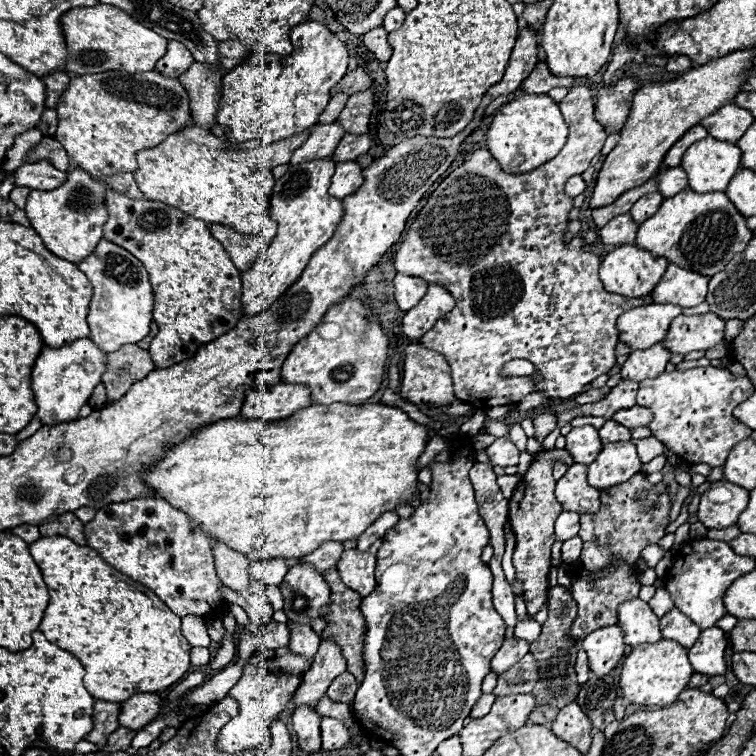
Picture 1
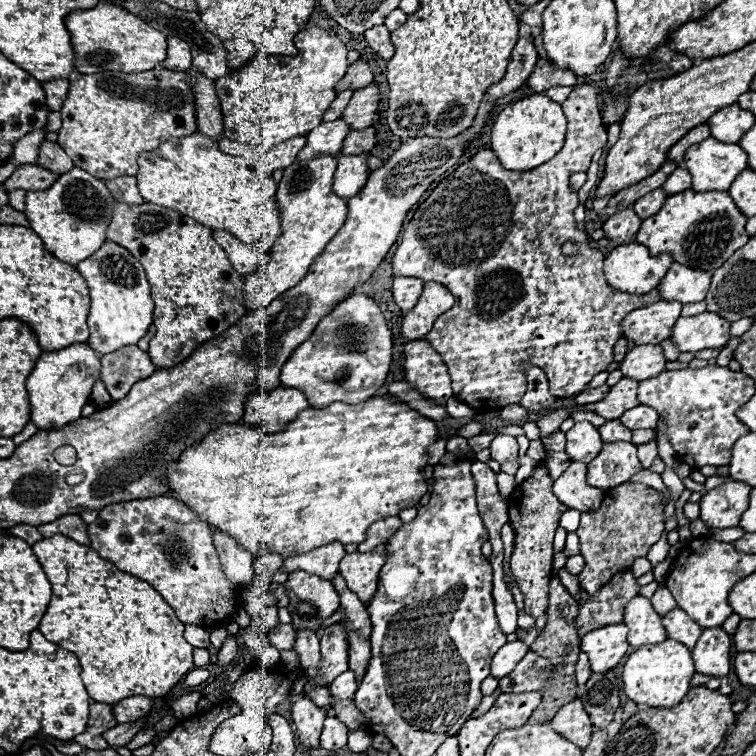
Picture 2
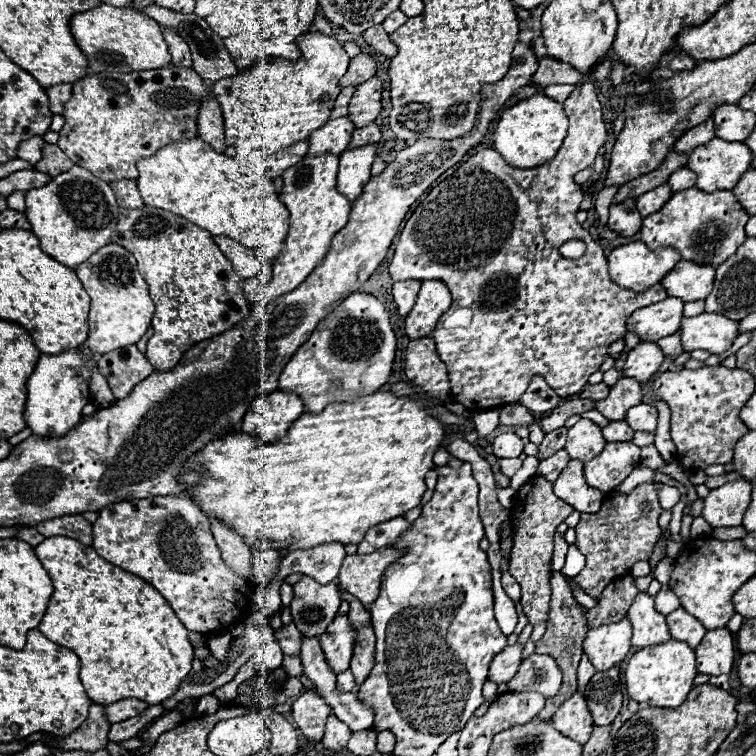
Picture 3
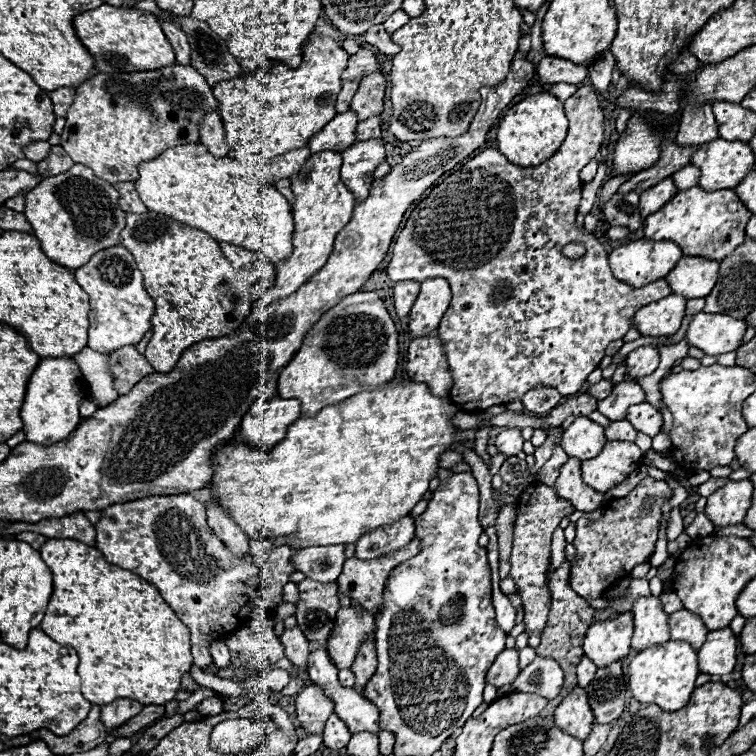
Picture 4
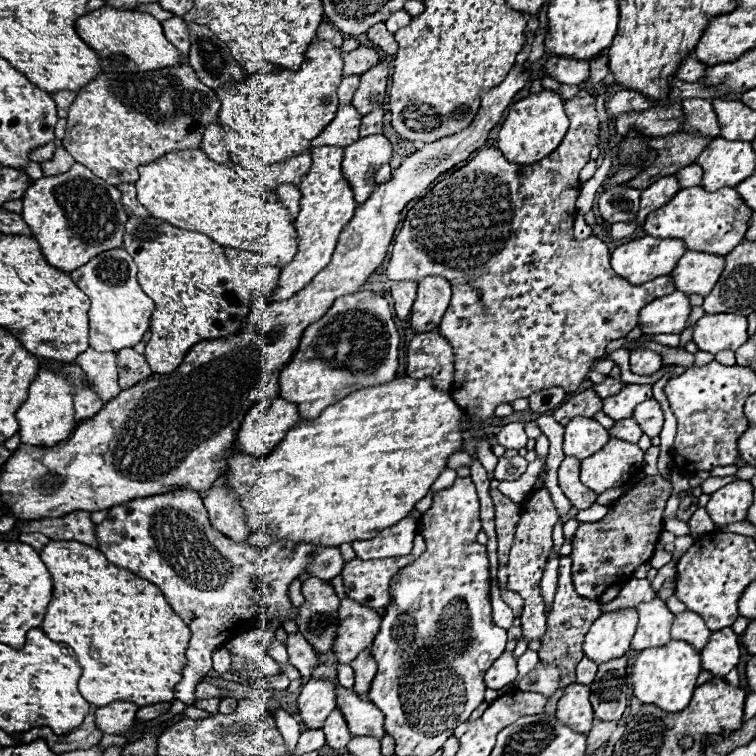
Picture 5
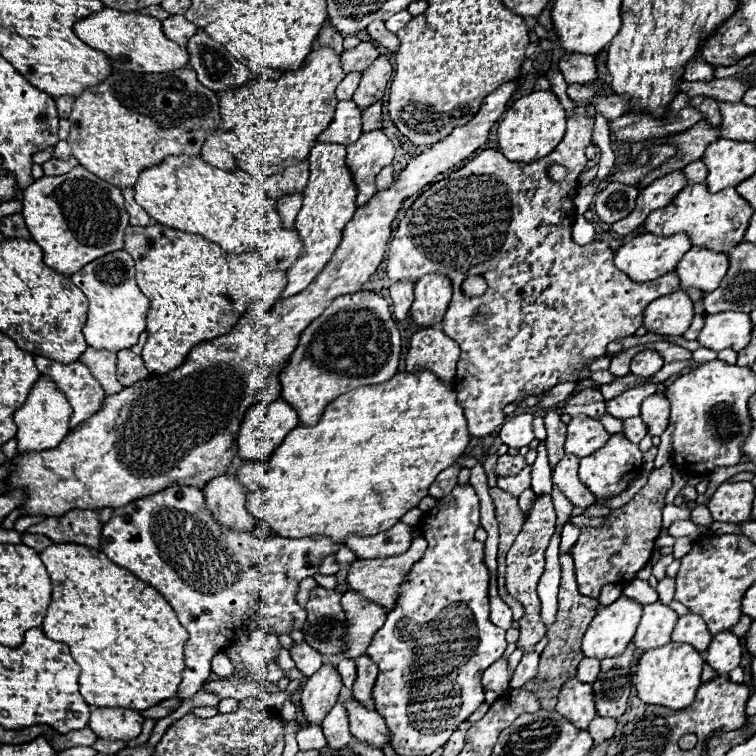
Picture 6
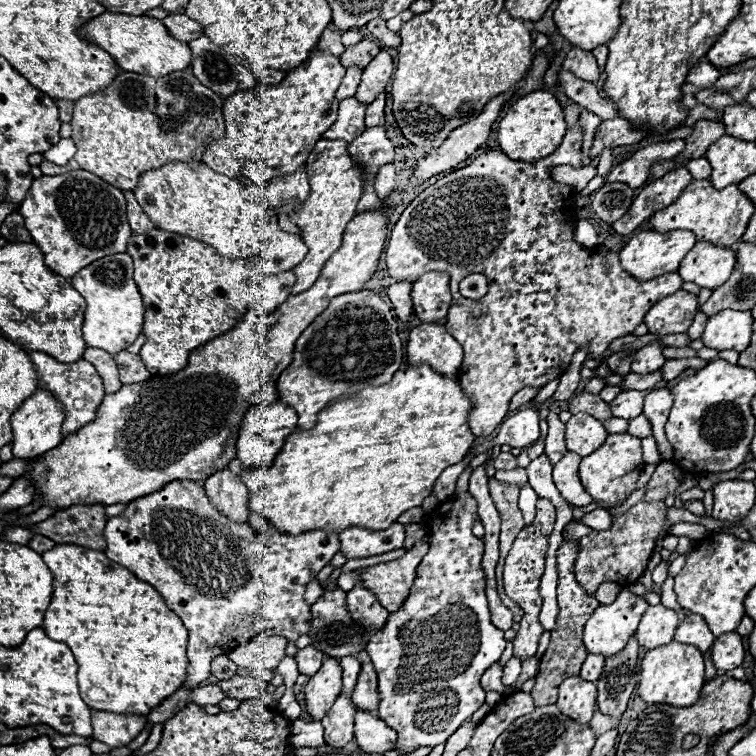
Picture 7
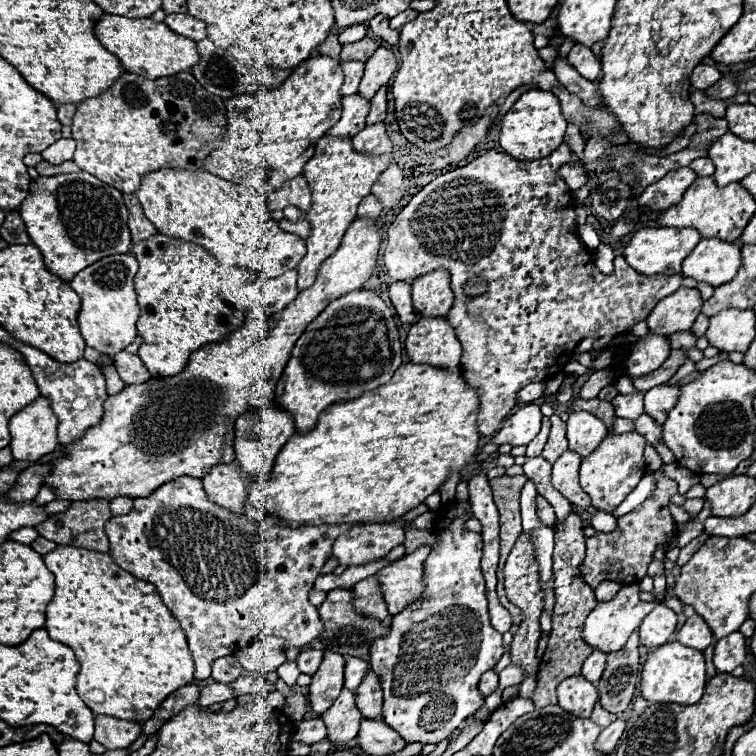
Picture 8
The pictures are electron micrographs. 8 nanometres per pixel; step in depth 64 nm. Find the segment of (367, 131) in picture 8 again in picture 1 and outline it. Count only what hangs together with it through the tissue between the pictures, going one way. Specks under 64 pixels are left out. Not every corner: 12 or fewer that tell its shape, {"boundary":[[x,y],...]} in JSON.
{"boundary":[[338,162],[330,194],[342,200],[362,186],[362,168]]}

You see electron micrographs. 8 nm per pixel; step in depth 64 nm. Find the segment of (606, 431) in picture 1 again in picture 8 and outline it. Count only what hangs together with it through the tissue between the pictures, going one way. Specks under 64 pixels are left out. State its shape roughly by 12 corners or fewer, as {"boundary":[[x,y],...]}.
{"boundary":[[642,414],[634,430],[648,444],[656,446],[662,438],[662,424]]}

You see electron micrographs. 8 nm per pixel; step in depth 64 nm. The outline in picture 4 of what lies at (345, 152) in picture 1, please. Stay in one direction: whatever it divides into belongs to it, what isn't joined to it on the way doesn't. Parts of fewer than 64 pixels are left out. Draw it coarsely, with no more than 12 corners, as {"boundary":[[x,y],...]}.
{"boundary":[[380,116],[358,124],[356,140],[380,138]]}

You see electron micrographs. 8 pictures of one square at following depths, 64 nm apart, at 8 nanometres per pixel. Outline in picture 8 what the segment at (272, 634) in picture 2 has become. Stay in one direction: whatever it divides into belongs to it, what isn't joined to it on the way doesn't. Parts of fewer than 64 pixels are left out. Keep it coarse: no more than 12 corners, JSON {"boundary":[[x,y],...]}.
{"boundary":[[320,650],[300,652],[300,672],[312,676],[322,662]]}

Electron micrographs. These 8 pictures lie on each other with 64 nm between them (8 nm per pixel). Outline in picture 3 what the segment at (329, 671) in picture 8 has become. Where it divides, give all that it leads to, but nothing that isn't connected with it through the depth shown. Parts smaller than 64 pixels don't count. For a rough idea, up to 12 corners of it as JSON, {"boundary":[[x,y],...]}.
{"boundary":[[314,692],[292,704],[306,740],[320,740],[332,708]]}

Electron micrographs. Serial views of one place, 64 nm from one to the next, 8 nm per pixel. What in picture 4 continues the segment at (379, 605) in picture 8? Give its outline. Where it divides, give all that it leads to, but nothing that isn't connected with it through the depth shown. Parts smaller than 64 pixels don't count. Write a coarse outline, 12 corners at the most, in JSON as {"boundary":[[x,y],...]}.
{"boundary":[[342,606],[326,644],[336,668],[350,668],[376,632],[368,610]]}

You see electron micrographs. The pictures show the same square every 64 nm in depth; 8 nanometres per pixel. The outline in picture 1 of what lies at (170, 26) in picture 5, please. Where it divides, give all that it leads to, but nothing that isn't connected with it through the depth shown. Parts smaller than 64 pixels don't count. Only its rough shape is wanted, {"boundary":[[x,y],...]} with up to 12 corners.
{"boundary":[[170,40],[156,70],[178,78],[194,58],[182,42]]}

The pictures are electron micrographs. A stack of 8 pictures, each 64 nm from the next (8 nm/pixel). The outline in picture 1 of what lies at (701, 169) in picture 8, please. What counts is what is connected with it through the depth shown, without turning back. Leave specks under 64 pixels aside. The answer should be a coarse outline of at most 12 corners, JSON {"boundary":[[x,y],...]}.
{"boundary":[[680,166],[660,170],[658,190],[664,198],[688,188]]}

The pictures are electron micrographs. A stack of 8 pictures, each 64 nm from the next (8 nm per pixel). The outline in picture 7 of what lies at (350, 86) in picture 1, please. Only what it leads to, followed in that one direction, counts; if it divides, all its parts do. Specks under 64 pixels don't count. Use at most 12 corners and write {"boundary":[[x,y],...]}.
{"boundary":[[372,40],[348,46],[340,62],[366,68],[380,52]]}

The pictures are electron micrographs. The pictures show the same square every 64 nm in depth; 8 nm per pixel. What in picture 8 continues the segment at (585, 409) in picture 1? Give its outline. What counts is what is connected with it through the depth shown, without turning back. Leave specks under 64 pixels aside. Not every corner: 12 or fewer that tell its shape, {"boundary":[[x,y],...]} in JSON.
{"boundary":[[618,394],[612,404],[618,418],[644,414],[642,394]]}

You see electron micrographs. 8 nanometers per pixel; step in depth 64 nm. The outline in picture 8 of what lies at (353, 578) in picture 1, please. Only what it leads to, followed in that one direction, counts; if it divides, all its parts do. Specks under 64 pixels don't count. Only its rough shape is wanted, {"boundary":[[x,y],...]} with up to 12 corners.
{"boundary":[[428,546],[376,572],[396,616],[424,596]]}

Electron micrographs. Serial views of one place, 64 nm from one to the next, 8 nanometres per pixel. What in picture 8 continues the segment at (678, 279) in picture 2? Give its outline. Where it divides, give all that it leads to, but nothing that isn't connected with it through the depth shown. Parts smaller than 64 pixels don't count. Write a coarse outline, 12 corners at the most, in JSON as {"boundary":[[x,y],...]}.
{"boundary":[[702,238],[682,276],[716,288],[742,266],[740,246]]}

